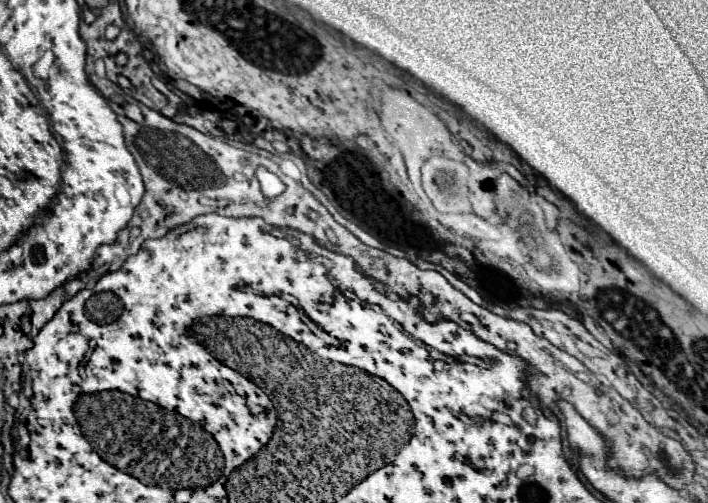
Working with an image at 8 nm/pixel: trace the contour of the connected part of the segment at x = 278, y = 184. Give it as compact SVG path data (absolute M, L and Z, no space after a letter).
M260 167L256 175L258 175L258 181L260 181L262 195L264 195L266 199L274 199L274 197L278 197L278 195L282 195L282 193L286 191L286 185L284 185L274 173L270 173L268 169Z

